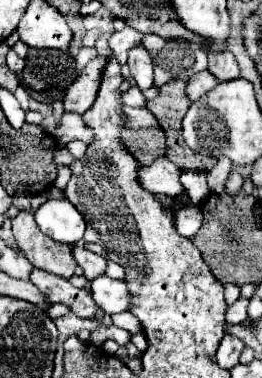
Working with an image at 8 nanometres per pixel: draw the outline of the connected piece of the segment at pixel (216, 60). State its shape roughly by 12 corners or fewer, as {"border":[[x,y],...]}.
{"border":[[229,50],[209,56],[209,70],[221,82],[239,78],[239,64]]}

